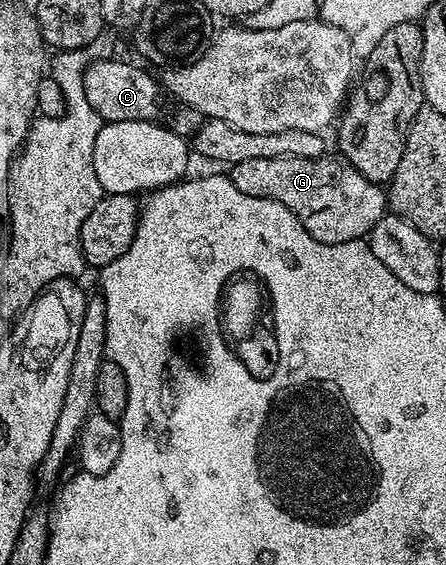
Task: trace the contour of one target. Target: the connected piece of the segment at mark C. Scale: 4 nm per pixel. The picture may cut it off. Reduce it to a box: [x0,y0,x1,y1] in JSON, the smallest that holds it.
[83,56,162,123]

